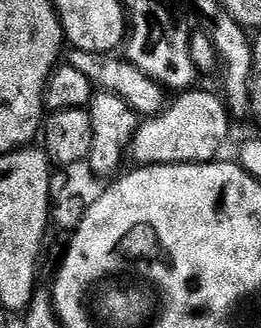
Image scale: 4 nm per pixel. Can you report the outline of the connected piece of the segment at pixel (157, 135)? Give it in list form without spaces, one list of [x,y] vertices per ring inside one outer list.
[[[192,88],[188,91],[183,91],[177,98],[179,98],[176,102],[171,101],[161,113],[158,115],[153,115],[148,119],[145,119],[138,127],[138,130],[133,136],[133,140],[131,142],[130,154],[132,158],[136,158],[136,162],[139,165],[178,165],[180,163],[202,163],[213,161],[219,154],[217,154],[222,146],[222,144],[227,140],[228,134],[230,132],[230,122],[232,123],[232,116],[229,112],[229,107],[227,103],[219,96],[219,98],[206,91],[206,90],[198,90],[199,88]]]

